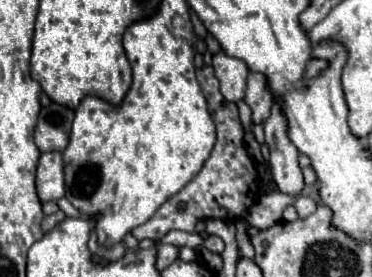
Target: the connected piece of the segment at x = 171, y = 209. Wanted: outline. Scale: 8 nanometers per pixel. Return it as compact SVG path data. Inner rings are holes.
M203 67L197 71L197 81L203 89L203 95L209 103L209 113L217 125L217 143L209 155L209 159L205 161L203 169L195 175L193 181L189 181L179 193L175 193L173 197L169 197L157 211L155 215L145 221L143 225L135 227L131 233L135 235L135 239L157 239L157 237L165 237L167 231L171 229L179 229L179 231L187 231L193 233L195 231L195 223L199 219L209 219L209 217L217 217L217 219L243 219L247 215L247 209L255 203L257 199L257 169L253 165L253 161L247 155L245 149L245 141L243 141L243 127L239 123L239 113L237 113L237 105L235 103L227 103L223 99L223 95L219 93L219 81L213 75L213 67ZM179 203L185 203L185 209L179 209Z

